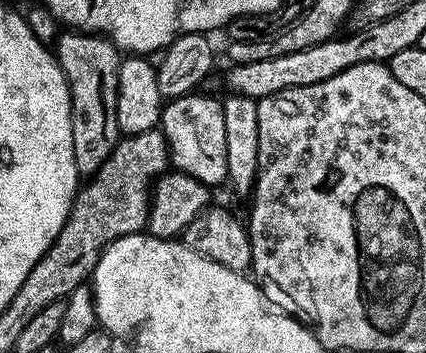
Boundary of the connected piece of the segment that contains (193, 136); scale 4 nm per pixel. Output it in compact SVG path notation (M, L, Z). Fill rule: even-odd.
M192 93L170 100L164 106L161 130L167 142L169 163L174 170L201 181L208 189L227 183L225 161L225 113L223 104L211 95Z

